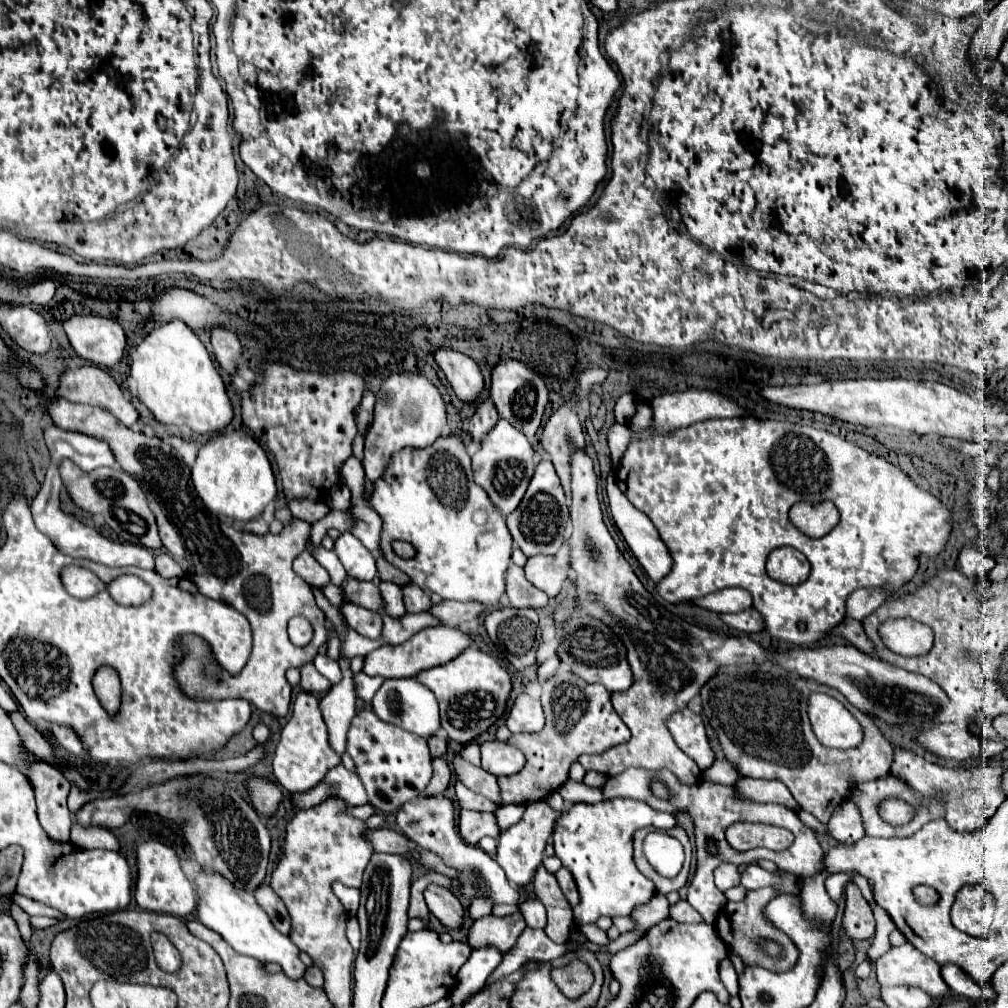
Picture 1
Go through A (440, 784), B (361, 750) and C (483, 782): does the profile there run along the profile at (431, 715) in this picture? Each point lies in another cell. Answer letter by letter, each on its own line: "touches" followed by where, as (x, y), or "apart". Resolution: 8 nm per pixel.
A: apart
B: touches (395, 723)
C: apart

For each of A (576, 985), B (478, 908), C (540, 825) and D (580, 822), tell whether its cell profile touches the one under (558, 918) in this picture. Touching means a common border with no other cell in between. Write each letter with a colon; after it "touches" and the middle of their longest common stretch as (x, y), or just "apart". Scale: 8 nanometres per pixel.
A: apart
B: apart
C: touches (535, 872)
D: touches (572, 916)

